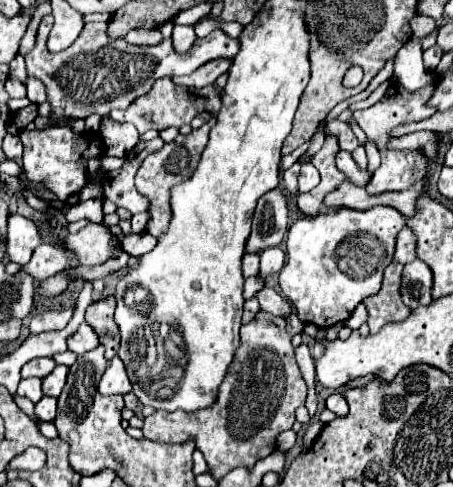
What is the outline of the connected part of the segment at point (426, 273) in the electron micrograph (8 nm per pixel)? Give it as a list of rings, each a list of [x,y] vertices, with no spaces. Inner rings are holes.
[[[414,260],[404,266],[402,274],[402,300],[410,308],[418,306],[430,306],[432,302],[432,270],[422,260]],[[414,290],[418,290],[418,296],[414,296]]]

